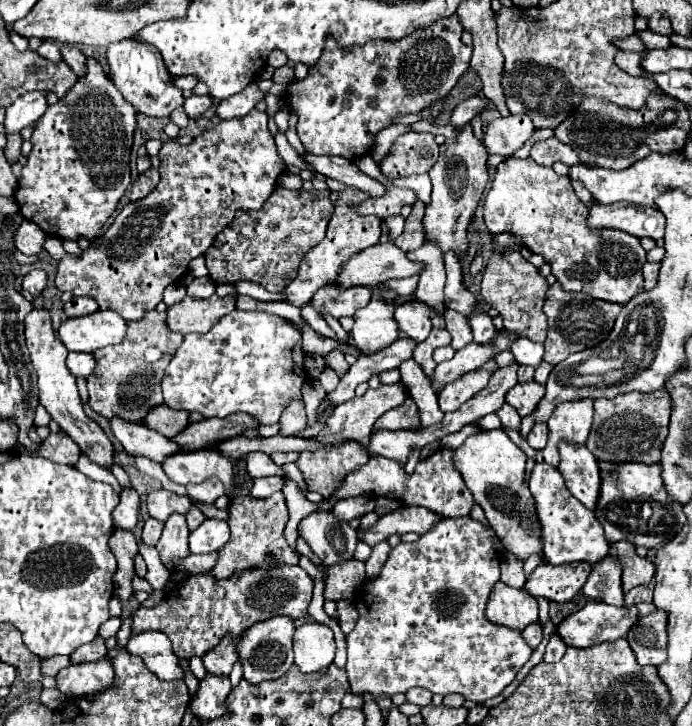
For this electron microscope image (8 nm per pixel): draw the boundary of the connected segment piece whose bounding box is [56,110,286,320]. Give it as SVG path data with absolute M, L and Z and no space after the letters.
M252 110L244 118L222 120L214 128L204 130L188 146L168 140L160 154L160 182L142 200L128 202L114 218L110 228L90 242L80 256L64 254L58 262L56 286L74 296L94 298L102 310L110 308L126 320L140 320L144 312L154 310L162 302L162 292L168 284L180 282L188 274L190 260L202 256L218 232L222 232L240 210L258 210L276 188L278 176L284 172L284 162L276 152L274 138L268 132L266 112Z

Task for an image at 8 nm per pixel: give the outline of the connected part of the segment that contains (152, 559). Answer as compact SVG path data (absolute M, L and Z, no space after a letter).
M140 544L140 554L142 558L146 560L146 566L148 566L148 572L146 572L146 580L154 586L154 590L162 590L166 580L170 578L168 570L160 564L160 558L158 558L158 552L154 552L154 548L146 548L144 544Z

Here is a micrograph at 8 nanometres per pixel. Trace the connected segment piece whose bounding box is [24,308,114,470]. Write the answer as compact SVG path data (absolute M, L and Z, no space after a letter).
M34 308L26 320L24 320L24 334L26 334L26 346L30 350L30 358L32 364L38 372L38 388L40 388L40 404L48 410L48 414L52 416L52 420L56 420L62 430L80 446L82 454L102 466L104 470L112 470L114 466L114 446L110 442L110 438L106 436L106 432L86 416L84 408L82 408L82 400L78 394L78 386L76 386L76 376L66 368L66 346L56 338L54 330L52 330L52 322L50 316L44 308Z

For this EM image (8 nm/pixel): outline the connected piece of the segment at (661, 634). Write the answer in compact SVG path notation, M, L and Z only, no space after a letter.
M654 610L652 614L642 616L634 624L634 628L630 628L626 638L640 664L658 666L666 662L666 644L668 644L666 624L668 624L666 612Z

